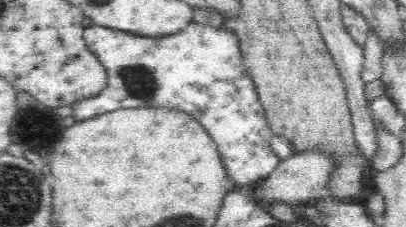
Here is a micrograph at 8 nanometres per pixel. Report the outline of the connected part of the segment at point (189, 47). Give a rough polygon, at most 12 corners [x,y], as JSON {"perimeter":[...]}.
{"perimeter":[[94,25],[107,86],[77,123],[171,107],[211,136],[233,189],[280,162],[237,36]]}

